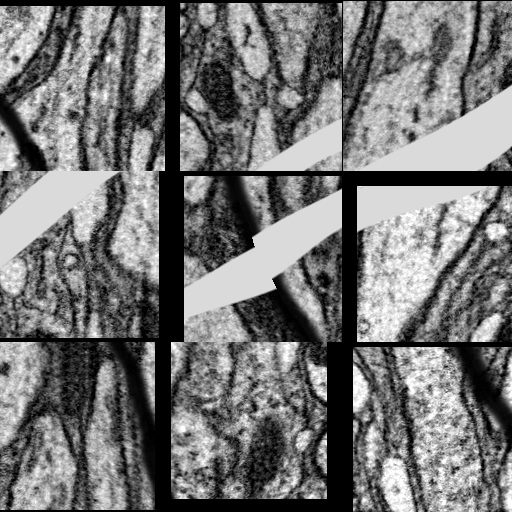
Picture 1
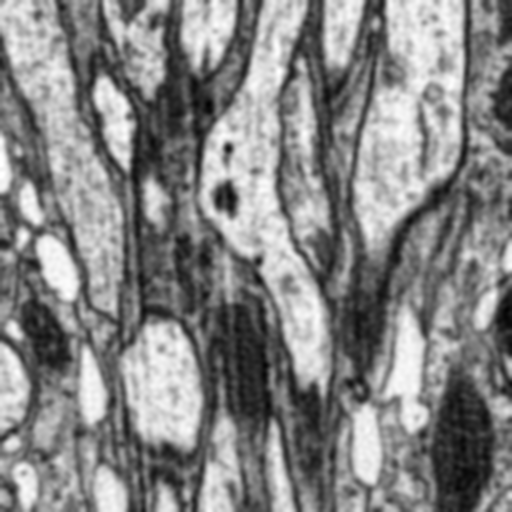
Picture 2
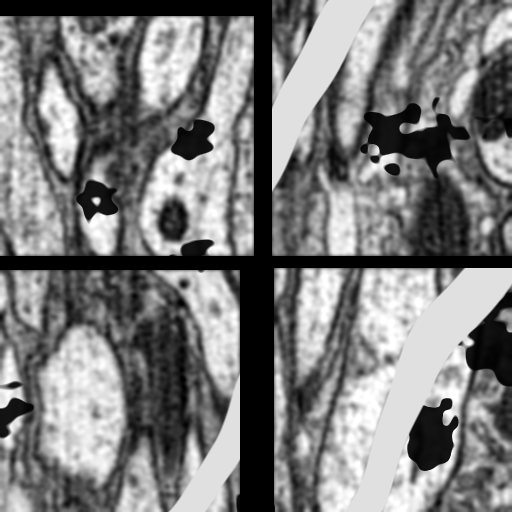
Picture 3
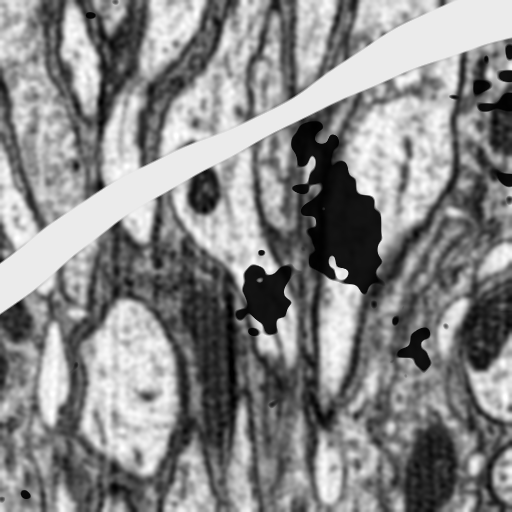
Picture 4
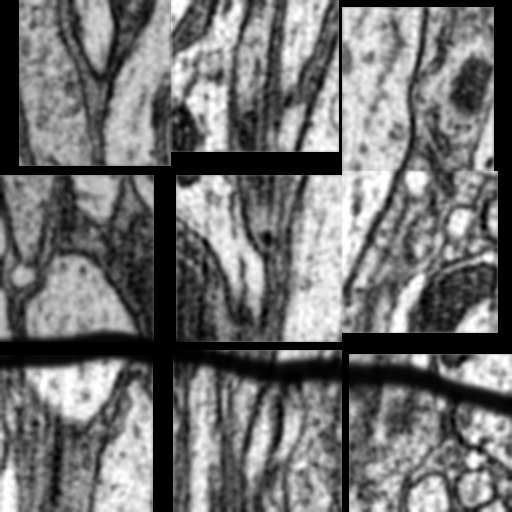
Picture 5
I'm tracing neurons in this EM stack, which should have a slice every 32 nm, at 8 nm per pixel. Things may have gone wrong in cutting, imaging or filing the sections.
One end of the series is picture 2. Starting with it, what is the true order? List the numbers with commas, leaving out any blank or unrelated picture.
2, 3, 4, 1, 5

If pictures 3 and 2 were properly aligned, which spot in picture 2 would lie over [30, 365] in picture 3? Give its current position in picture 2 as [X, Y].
[107, 351]

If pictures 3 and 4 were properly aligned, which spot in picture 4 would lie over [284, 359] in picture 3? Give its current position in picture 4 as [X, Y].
[285, 55]

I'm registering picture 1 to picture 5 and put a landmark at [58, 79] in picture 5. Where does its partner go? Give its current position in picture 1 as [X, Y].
[453, 435]

